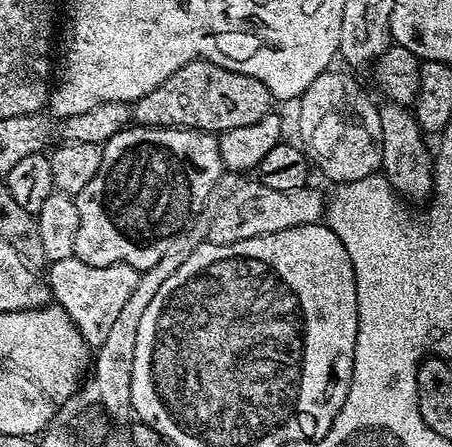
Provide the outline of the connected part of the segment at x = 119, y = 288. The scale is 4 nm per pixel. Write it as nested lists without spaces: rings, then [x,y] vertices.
[[[74,256],[50,263],[47,272],[45,281],[51,291],[52,299],[75,321],[75,325],[80,328],[100,326],[103,334],[112,330],[118,313],[125,305],[125,300],[133,296],[133,288],[137,288],[140,275],[136,267],[124,262],[112,266],[94,266],[85,264]]]

